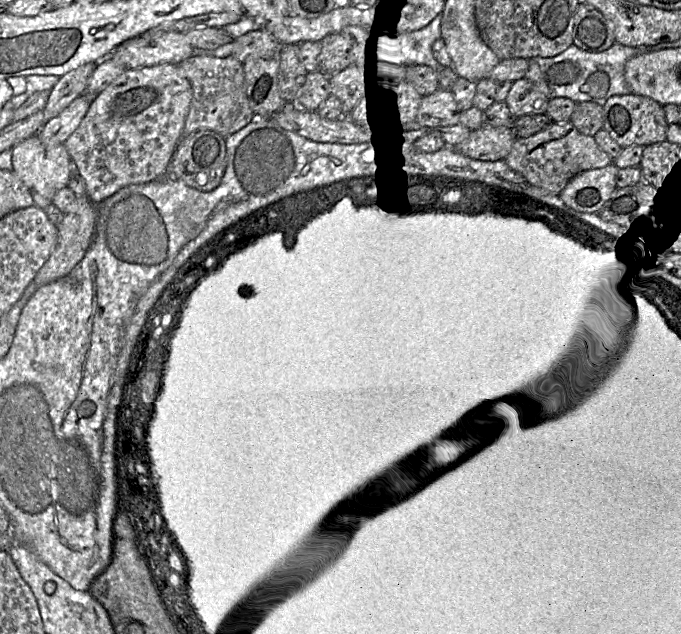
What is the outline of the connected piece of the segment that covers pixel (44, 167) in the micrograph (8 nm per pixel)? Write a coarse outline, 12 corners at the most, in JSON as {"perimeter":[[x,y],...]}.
{"perimeter":[[37,134],[11,150],[12,171],[44,209],[68,186],[64,144]]}

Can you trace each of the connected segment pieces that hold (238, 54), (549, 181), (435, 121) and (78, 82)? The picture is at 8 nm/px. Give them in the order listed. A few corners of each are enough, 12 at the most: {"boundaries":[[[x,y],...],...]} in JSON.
{"boundaries":[[[263,28],[239,36],[232,56],[276,58],[281,45]],[[572,122],[516,138],[506,162],[561,193],[614,162]],[[451,90],[422,97],[418,119],[430,127],[460,122]],[[97,63],[60,77],[43,109],[49,121],[82,95]]]}

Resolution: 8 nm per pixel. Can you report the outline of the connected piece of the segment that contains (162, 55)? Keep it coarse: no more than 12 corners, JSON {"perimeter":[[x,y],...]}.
{"perimeter":[[151,29],[109,56],[129,70],[194,55],[185,33]]}

